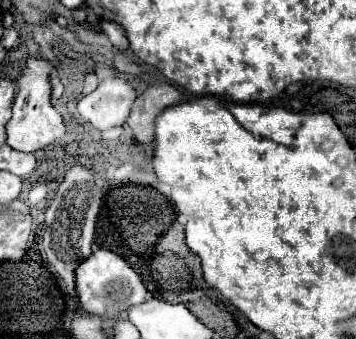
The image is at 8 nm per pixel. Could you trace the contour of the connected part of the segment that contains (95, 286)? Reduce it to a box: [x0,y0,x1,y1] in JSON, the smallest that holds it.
[76,249,149,319]

